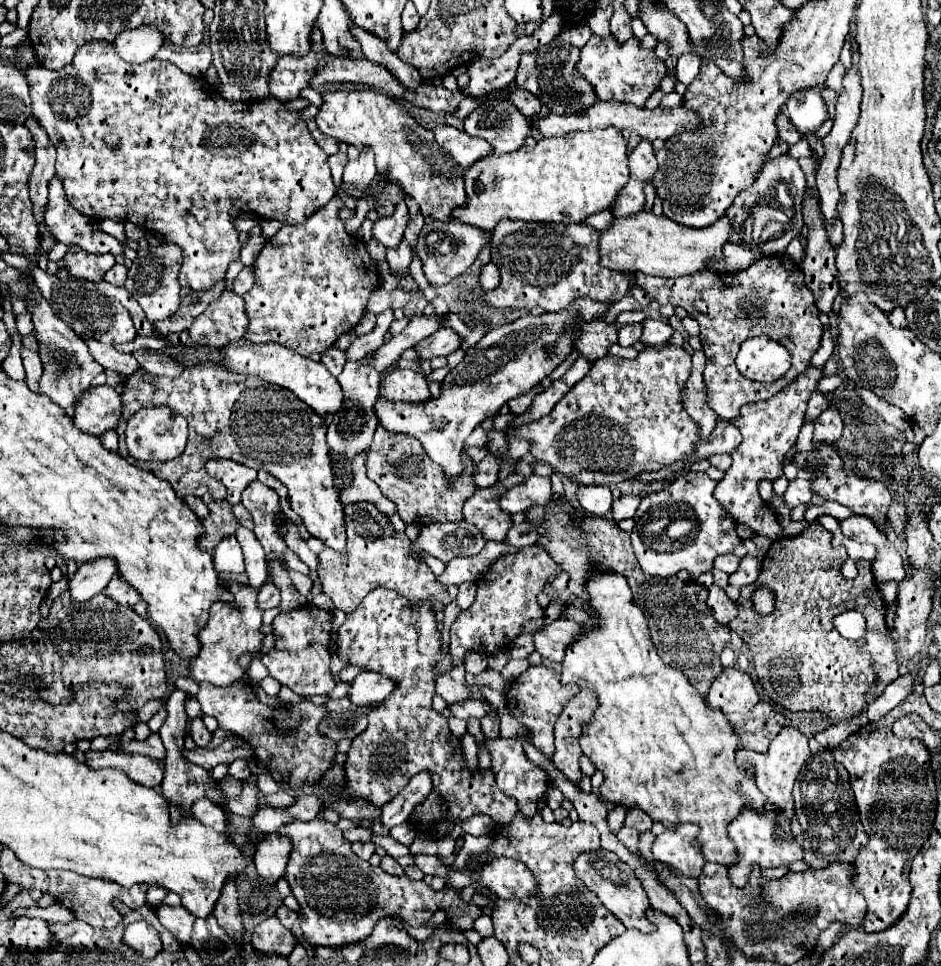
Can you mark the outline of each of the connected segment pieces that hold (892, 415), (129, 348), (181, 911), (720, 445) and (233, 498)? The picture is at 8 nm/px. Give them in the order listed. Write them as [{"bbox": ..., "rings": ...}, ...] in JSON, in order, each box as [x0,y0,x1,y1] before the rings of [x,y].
[{"bbox":[856,390,910,430],"rings":[[[856,390],[856,394],[862,398],[862,402],[866,404],[866,406],[870,406],[874,412],[878,412],[888,424],[892,424],[896,430],[906,430],[908,426],[910,426],[910,422],[908,422],[908,418],[906,418],[906,414],[898,408],[898,406],[892,406],[890,402],[886,402],[886,400],[880,400],[874,392],[870,392],[870,390]]]},{"bbox":[114,335,164,354],"rings":[[[137,335],[137,337],[132,342],[116,344],[114,345],[114,348],[122,353],[128,354],[140,349],[158,350],[164,346],[164,341],[156,336]]]},{"bbox":[156,906,194,944],"rings":[[[158,906],[156,908],[156,916],[160,920],[160,924],[170,930],[174,934],[174,938],[180,944],[190,942],[190,934],[192,934],[192,926],[194,926],[194,916],[188,914],[186,908],[182,906]]]},{"bbox":[690,418,740,460],"rings":[[[718,418],[716,420],[716,426],[714,426],[714,432],[712,436],[698,444],[694,454],[690,456],[692,460],[702,460],[702,458],[708,458],[712,454],[730,454],[730,450],[734,450],[734,446],[738,446],[740,442],[740,434],[738,434],[738,428],[732,426],[730,420],[724,420],[724,418]]]},{"bbox":[206,458,256,504],"rings":[[[222,458],[208,460],[206,470],[210,476],[214,476],[216,480],[220,480],[226,486],[226,490],[228,490],[226,500],[230,504],[240,504],[240,494],[244,492],[244,488],[250,482],[256,480],[256,472],[252,468],[242,466],[242,464],[234,464],[234,462],[222,460]]]}]

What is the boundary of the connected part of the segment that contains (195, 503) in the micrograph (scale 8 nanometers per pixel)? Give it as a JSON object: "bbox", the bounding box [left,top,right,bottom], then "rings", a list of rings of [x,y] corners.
{"bbox":[184,496,208,518],"rings":[[[186,496],[184,498],[184,502],[196,512],[196,516],[198,518],[206,518],[206,514],[208,514],[208,506],[202,502],[202,498],[196,498],[196,496]]]}

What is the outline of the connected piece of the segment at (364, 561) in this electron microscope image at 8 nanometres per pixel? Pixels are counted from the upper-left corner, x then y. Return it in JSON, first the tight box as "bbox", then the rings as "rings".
{"bbox":[318,502,458,614],"rings":[[[358,502],[350,504],[344,510],[346,514],[346,556],[342,560],[342,568],[322,568],[322,562],[318,562],[318,578],[322,584],[322,592],[332,598],[338,610],[350,614],[358,608],[358,604],[364,600],[364,596],[382,586],[388,590],[396,590],[398,594],[404,594],[410,602],[420,600],[432,600],[434,612],[444,610],[452,600],[456,600],[458,588],[456,586],[444,586],[436,580],[428,564],[418,562],[406,554],[406,546],[410,546],[410,540],[404,532],[394,532],[386,516],[370,502]]]}

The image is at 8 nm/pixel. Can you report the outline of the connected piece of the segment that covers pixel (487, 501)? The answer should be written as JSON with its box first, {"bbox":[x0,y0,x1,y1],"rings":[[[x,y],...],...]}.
{"bbox":[464,474,524,542],"rings":[[[510,474],[506,480],[498,480],[494,486],[479,488],[464,504],[464,520],[474,524],[484,540],[504,542],[506,532],[512,528],[512,516],[500,508],[500,498],[510,488],[524,484],[524,476]]]}

